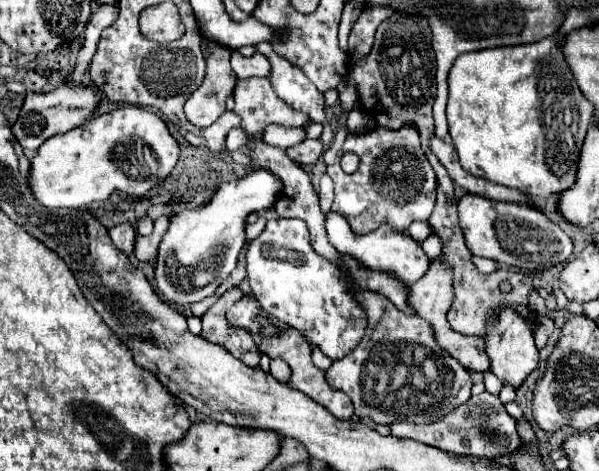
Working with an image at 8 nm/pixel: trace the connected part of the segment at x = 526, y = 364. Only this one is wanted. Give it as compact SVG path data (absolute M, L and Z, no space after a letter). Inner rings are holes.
M503 309L499 313L499 319L491 323L491 335L487 335L485 339L485 347L495 377L499 377L503 383L513 385L515 389L519 389L525 377L539 367L539 349L535 347L533 333L527 331L527 323L523 323L523 319L519 319L519 315L515 315L515 311L511 309Z

